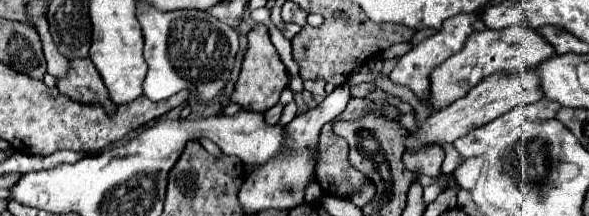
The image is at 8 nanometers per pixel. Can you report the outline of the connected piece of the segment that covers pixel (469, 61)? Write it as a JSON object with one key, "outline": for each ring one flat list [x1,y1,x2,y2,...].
{"outline":[[517,25,517,27,507,27,507,29,485,29,485,31,475,31,469,35,465,47,451,55,447,61,443,61,433,75,429,77,431,81,431,103,433,109,443,109,457,101,459,97,467,95,481,79,499,73,499,71,527,71,531,67,537,67,541,61,549,59,555,53,555,49,545,41,541,33,531,29,529,25]]}

